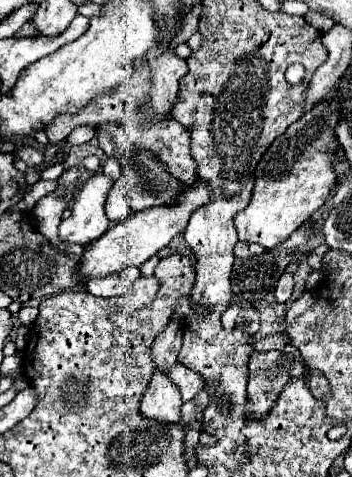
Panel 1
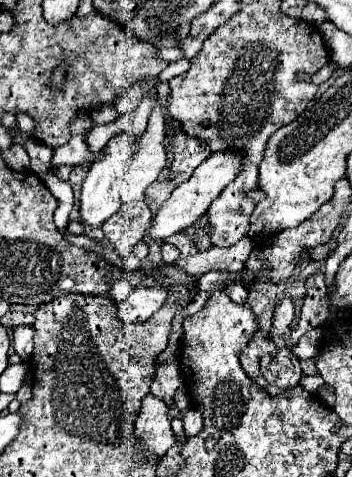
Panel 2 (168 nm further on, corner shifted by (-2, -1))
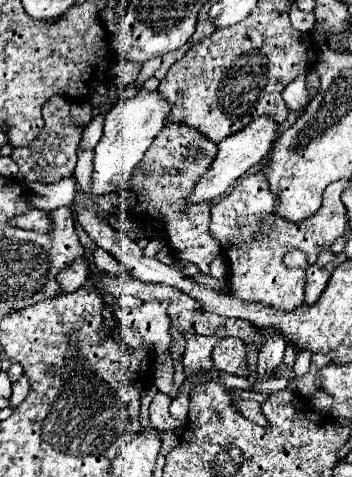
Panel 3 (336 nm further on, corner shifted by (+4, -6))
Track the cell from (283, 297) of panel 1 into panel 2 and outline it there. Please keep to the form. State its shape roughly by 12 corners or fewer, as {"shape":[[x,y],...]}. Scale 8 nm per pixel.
{"shape":[[284,297],[274,307],[272,333],[284,335],[294,321],[294,303]]}

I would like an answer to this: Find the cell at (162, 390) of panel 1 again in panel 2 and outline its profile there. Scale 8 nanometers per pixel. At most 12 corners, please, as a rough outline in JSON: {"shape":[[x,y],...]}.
{"shape":[[154,395],[142,399],[136,437],[162,457],[176,443],[168,411]]}

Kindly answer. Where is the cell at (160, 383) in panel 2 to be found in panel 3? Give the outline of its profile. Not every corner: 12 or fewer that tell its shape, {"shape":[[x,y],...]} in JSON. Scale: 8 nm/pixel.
{"shape":[[158,392],[150,404],[150,426],[176,432],[180,420],[170,416],[170,396]]}

